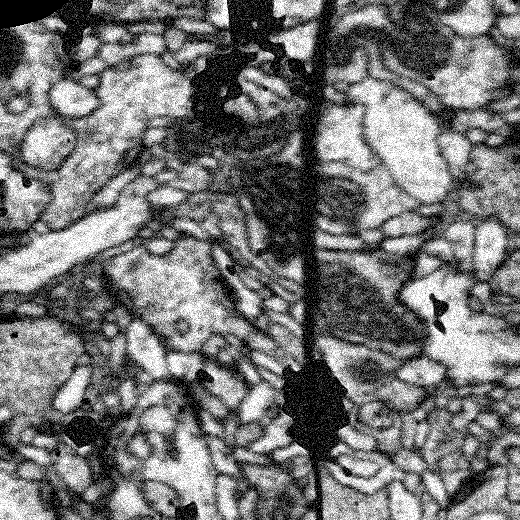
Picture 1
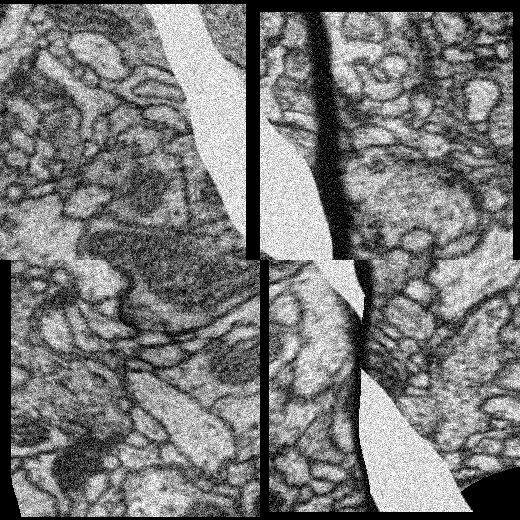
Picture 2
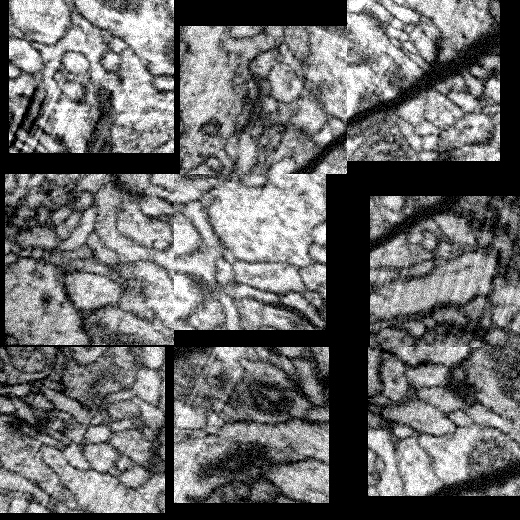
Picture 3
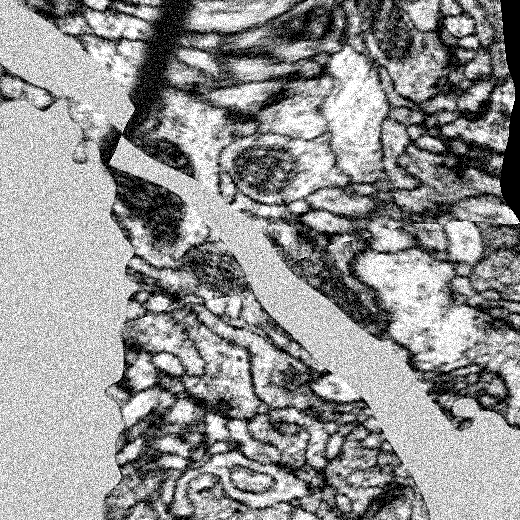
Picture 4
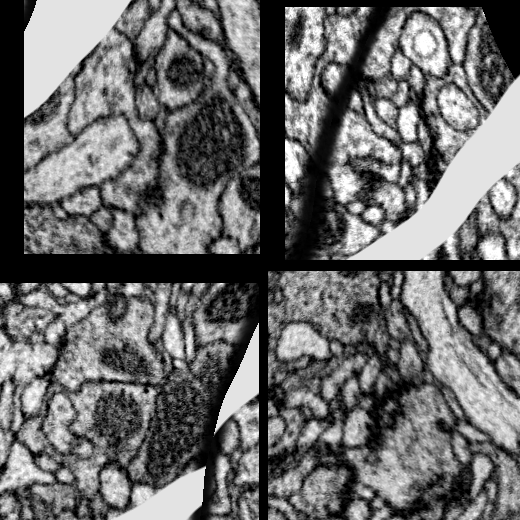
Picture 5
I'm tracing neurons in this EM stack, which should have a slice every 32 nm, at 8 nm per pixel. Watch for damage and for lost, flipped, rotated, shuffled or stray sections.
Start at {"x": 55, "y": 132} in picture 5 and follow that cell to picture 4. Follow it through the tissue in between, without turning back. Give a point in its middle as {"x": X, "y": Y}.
{"x": 270, "y": 170}

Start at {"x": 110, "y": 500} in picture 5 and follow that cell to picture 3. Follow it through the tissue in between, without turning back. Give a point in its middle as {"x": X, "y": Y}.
{"x": 90, "y": 293}

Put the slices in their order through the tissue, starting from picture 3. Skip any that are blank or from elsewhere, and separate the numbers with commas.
3, 4, 1, 2, 5

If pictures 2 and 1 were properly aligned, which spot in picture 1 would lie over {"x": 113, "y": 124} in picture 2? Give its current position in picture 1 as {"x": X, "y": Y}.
{"x": 398, "y": 436}

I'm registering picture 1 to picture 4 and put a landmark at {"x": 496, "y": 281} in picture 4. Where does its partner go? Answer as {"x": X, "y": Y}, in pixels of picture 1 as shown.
{"x": 516, "y": 284}

